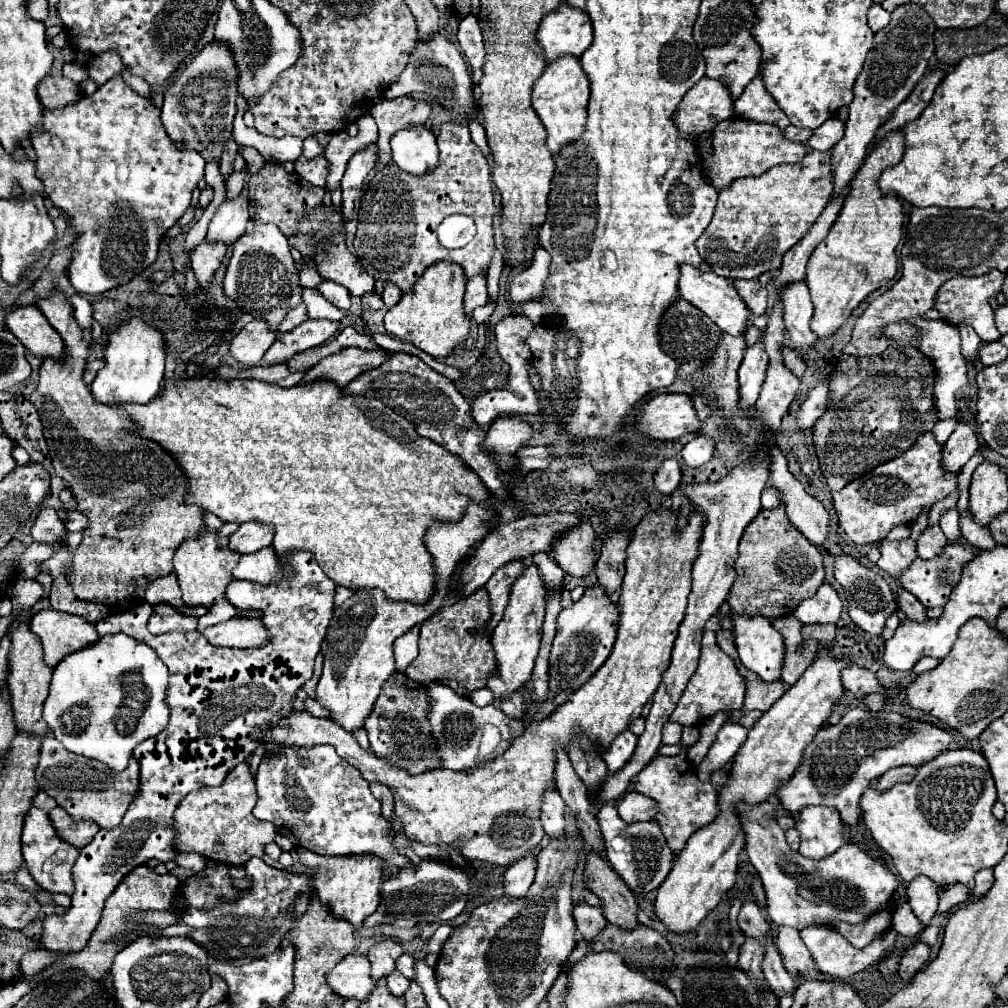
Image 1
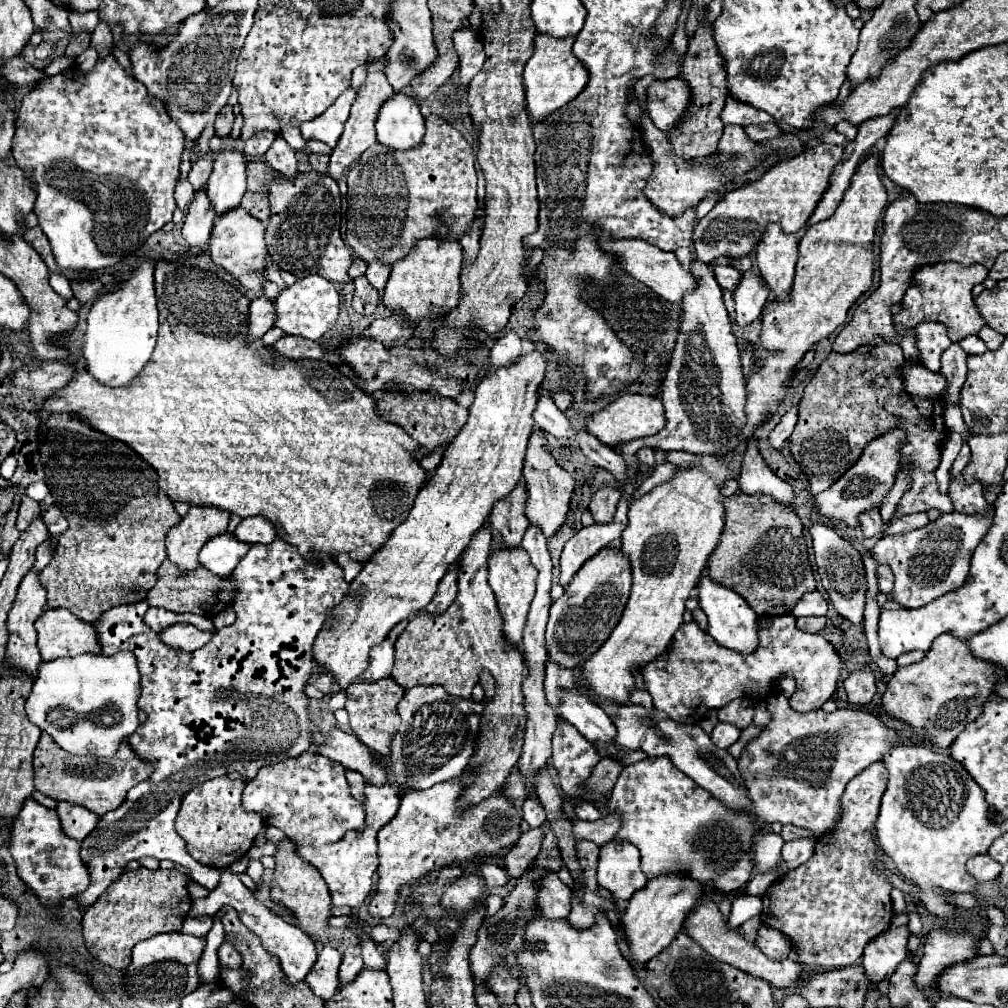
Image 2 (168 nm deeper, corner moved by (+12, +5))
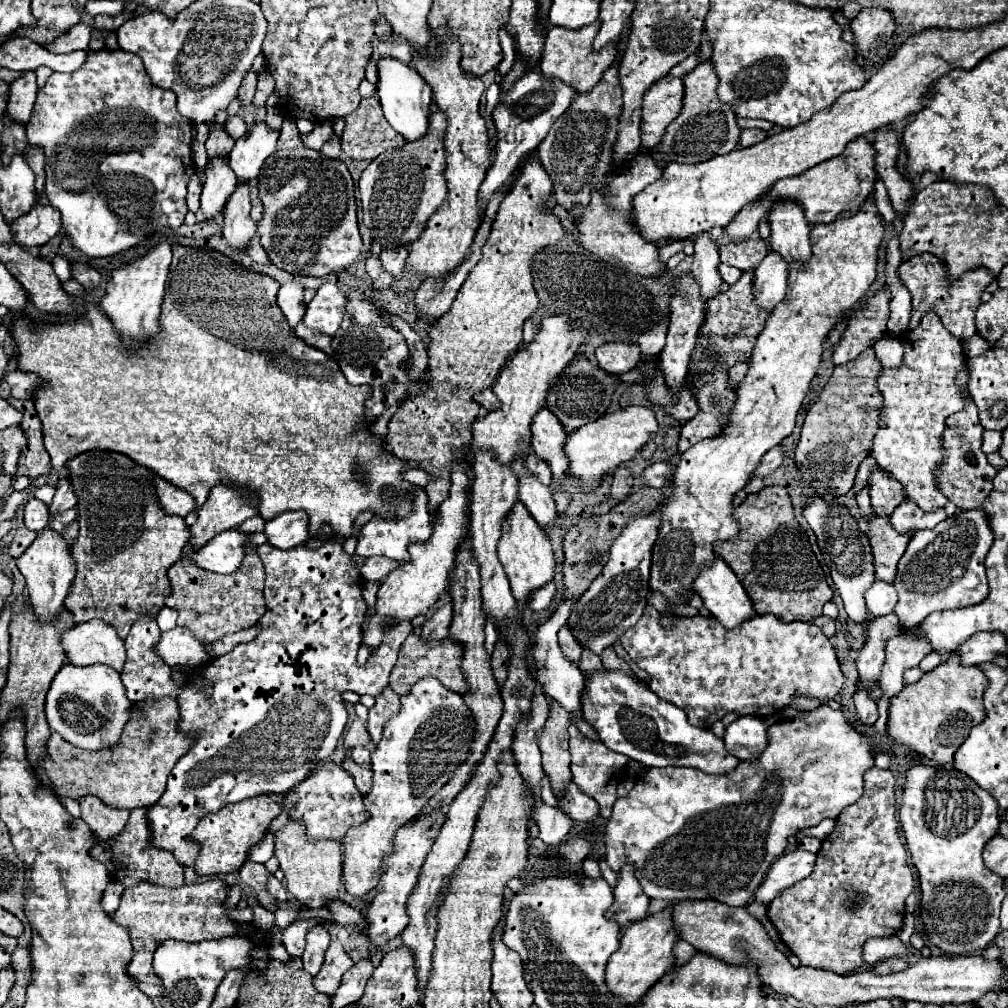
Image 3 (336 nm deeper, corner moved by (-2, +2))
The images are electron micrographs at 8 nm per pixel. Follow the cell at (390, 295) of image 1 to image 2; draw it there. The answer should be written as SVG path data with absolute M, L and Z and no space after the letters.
M372 262L368 264L368 270L366 270L366 278L368 282L380 292L384 290L386 282L388 282L388 276L390 276L390 266L382 266L382 262Z

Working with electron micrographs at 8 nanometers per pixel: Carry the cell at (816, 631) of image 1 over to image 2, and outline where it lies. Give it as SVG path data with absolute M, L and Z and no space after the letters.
M820 616L820 618L798 618L796 620L796 626L800 630L806 630L810 634L818 634L824 630L824 624L826 624L826 618Z

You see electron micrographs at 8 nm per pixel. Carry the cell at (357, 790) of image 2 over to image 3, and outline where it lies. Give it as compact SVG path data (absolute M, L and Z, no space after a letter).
M344 757L342 767L352 775L352 779L354 779L354 783L356 783L358 791L360 791L362 795L364 795L364 793L368 793L368 789L372 787L372 771L370 771L370 769L360 767L358 763L354 763L354 761L352 761L352 757Z

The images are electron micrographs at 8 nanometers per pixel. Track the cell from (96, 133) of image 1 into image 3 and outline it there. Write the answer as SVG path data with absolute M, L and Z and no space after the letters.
M102 49L98 53L96 51L88 53L86 63L76 73L52 73L50 79L46 81L46 85L38 91L30 121L26 125L26 133L28 133L30 143L44 147L44 153L46 153L46 185L44 185L46 197L50 199L50 205L62 213L62 227L64 227L66 235L74 241L74 247L80 249L84 255L88 255L88 257L116 255L116 253L122 253L122 251L134 247L136 243L140 243L142 239L146 239L154 231L158 231L160 227L176 229L184 223L184 215L188 211L186 185L188 185L190 177L196 173L196 167L192 161L192 123L178 113L176 95L172 91L152 85L138 55L132 55L122 49L116 49L116 51Z

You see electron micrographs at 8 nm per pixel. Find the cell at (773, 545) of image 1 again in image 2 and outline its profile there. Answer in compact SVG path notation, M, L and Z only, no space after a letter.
M764 494L724 498L724 508L726 524L716 550L708 558L708 576L740 594L758 616L792 612L802 594L816 588L802 534L804 524L794 510Z

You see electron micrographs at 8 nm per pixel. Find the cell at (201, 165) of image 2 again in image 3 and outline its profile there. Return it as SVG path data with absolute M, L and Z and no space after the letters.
M210 119L208 129L210 129L210 135L208 135L208 141L206 141L206 149L210 153L210 159L216 153L230 153L232 145L234 145L234 139L226 133L224 125L216 123L216 119Z

